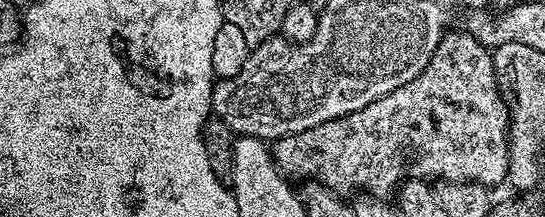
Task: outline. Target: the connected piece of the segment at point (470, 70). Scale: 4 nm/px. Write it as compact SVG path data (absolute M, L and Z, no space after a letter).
M448 31L439 39L433 58L429 58L429 64L421 70L421 74L417 74L417 78L348 116L333 118L329 122L321 122L321 126L282 136L274 141L271 156L279 171L292 181L323 184L336 194L360 192L387 198L402 181L422 179L453 184L502 185L509 170L509 117L491 58L489 49L470 32Z

